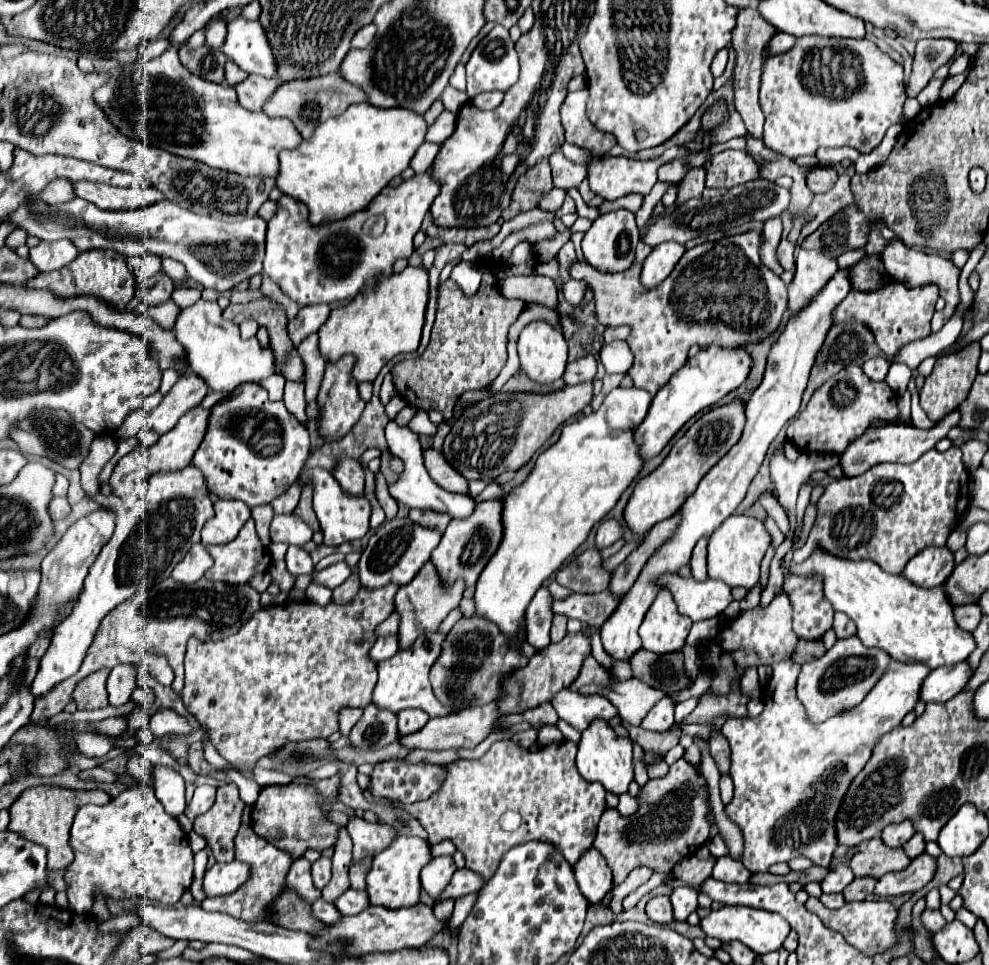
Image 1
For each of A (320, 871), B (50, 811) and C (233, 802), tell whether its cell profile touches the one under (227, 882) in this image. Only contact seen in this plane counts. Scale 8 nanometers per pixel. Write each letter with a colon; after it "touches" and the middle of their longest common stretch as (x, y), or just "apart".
A: apart
B: apart
C: touches (225, 862)

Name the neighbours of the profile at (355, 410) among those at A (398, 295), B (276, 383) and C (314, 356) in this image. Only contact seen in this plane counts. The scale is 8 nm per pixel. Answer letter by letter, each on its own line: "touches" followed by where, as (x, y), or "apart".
A: touches (354, 364)
B: apart
C: touches (321, 381)

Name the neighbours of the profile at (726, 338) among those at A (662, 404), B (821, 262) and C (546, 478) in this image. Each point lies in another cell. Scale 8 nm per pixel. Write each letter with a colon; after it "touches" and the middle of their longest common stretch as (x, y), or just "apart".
A: touches (724, 347)
B: touches (788, 297)
C: touches (644, 389)

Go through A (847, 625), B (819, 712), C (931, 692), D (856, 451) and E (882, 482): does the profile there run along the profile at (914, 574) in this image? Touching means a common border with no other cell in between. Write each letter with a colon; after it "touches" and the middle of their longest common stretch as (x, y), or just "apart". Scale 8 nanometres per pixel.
A: apart
B: apart
C: apart
D: apart
E: touches (919, 552)

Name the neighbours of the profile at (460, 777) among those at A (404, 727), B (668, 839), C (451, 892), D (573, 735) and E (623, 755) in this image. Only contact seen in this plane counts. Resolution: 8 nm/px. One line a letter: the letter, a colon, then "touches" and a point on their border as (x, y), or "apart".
A: apart
B: touches (597, 826)
C: touches (476, 872)
D: touches (571, 741)
E: touches (584, 777)

